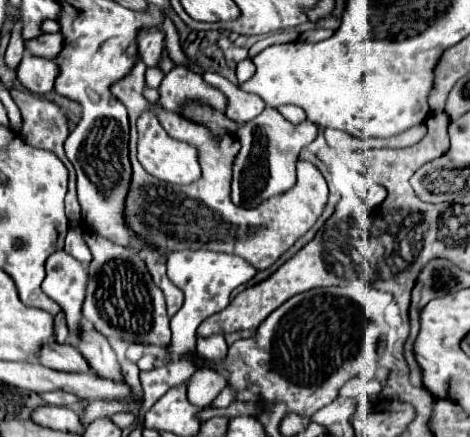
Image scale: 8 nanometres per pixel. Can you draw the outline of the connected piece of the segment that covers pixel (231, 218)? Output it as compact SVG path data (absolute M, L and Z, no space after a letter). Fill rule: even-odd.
M142 60L136 62L132 72L122 78L118 84L112 86L112 94L122 100L128 108L130 116L130 164L132 164L132 180L130 180L130 194L126 196L126 226L130 226L130 232L146 246L144 250L134 250L140 254L146 262L146 268L150 270L154 284L162 288L166 296L168 316L174 316L182 304L184 294L180 288L176 288L168 276L166 276L166 254L176 250L212 250L212 252L226 252L236 254L248 260L254 268L266 270L270 268L300 236L304 236L320 218L326 200L328 200L328 186L322 176L322 172L304 160L296 162L298 178L296 184L286 190L286 194L268 198L258 208L238 208L230 200L230 182L232 182L232 164L240 150L240 142L236 136L224 136L220 142L214 142L210 132L186 120L180 114L162 110L160 106L154 108L152 102L146 102L142 96L144 90L144 72L146 66ZM142 112L154 112L167 134L192 144L200 152L200 166L202 176L198 182L188 186L172 186L156 180L150 176L137 159L137 119Z

